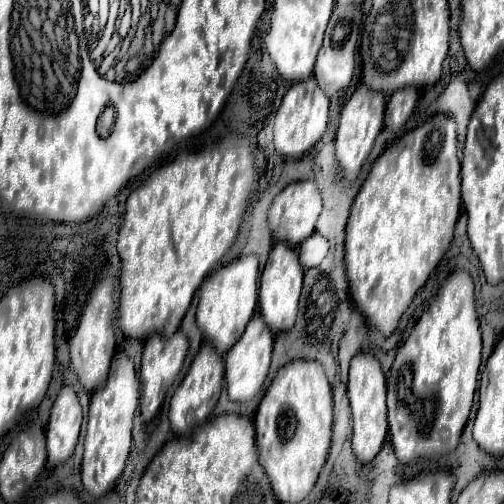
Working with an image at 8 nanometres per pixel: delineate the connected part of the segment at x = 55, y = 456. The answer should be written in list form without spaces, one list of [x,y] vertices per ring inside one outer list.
[[[65,385],[53,407],[47,425],[47,461],[49,465],[63,463],[71,457],[81,429],[81,405],[71,385]]]

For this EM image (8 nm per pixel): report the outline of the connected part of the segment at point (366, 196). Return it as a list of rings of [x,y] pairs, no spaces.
[[[435,115],[421,127],[405,133],[401,139],[385,147],[379,159],[371,165],[367,179],[363,181],[347,221],[345,237],[345,263],[349,293],[361,313],[371,325],[375,325],[385,337],[389,337],[403,311],[409,307],[415,293],[423,287],[429,273],[437,267],[441,257],[451,245],[453,227],[461,209],[461,179],[457,157],[457,129],[451,115]]]

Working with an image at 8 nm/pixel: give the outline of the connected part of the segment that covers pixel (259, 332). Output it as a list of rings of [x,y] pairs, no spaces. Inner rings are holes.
[[[257,315],[251,317],[251,321],[247,323],[239,341],[225,355],[225,383],[227,383],[229,399],[249,401],[259,393],[259,389],[263,387],[267,373],[269,373],[271,351],[273,351],[273,331],[265,325],[265,321],[261,317],[257,317]]]

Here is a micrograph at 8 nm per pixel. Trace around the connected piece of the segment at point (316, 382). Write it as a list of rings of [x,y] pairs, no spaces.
[[[291,361],[283,365],[253,417],[257,429],[259,461],[279,501],[301,501],[309,495],[331,445],[333,399],[323,365],[317,361]]]

